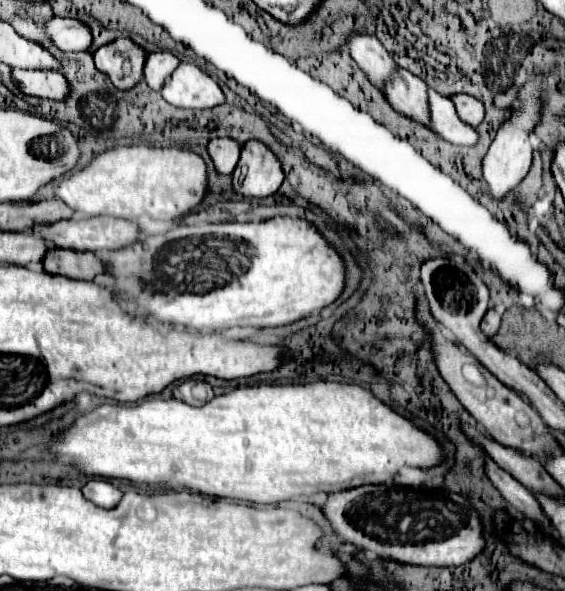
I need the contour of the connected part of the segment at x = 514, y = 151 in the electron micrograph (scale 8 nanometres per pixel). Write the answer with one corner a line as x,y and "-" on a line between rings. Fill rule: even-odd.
536,77
534,81
526,83
526,87
520,91
516,111
506,111
508,121
498,129
496,139
492,141
484,161
482,161
482,175
488,185
488,193
494,201
502,201
508,193
512,193
522,179
528,175
530,163
532,163
532,147
530,147
530,131
536,125
540,117
540,91
542,91
542,77

